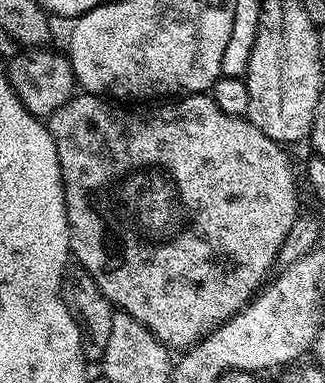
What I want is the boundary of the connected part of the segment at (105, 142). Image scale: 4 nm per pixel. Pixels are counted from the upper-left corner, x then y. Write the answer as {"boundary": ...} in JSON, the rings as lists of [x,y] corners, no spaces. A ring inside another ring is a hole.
{"boundary":[[[81,92],[63,104],[63,108],[55,111],[48,118],[47,125],[49,135],[55,140],[55,152],[59,156],[69,221],[69,249],[75,262],[93,277],[92,285],[103,292],[105,299],[114,308],[146,326],[170,351],[184,352],[197,345],[234,314],[238,314],[266,281],[265,273],[272,266],[274,268],[280,246],[287,239],[287,232],[299,215],[297,178],[293,175],[293,166],[285,155],[286,147],[282,143],[271,140],[271,136],[263,136],[263,132],[259,132],[259,128],[255,128],[248,117],[227,116],[227,112],[223,112],[208,93],[190,94],[180,100],[162,102],[165,103],[154,110],[128,110],[125,107],[128,105]],[[109,234],[114,234],[121,241],[121,250],[109,250]]]}

